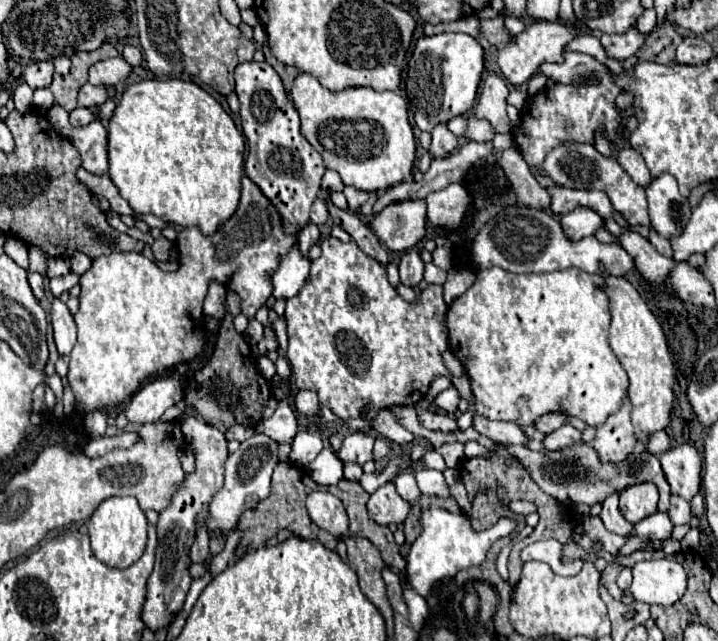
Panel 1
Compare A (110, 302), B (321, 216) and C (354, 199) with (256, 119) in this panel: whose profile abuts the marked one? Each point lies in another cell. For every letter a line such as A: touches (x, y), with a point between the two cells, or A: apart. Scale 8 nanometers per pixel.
A: touches (270, 202)
B: touches (311, 208)
C: apart

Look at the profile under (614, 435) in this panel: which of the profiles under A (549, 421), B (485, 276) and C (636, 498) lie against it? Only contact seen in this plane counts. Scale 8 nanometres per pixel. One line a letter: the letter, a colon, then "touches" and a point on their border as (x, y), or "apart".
A: apart
B: touches (611, 414)
C: apart

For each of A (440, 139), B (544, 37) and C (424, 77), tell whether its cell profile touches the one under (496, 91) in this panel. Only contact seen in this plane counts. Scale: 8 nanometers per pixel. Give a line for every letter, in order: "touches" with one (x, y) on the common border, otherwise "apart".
A: apart
B: touches (504, 78)
C: touches (476, 101)

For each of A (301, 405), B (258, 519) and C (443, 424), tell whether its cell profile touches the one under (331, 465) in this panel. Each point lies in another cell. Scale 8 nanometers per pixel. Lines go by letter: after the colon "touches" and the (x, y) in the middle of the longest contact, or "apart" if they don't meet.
A: apart
B: touches (310, 477)
C: apart

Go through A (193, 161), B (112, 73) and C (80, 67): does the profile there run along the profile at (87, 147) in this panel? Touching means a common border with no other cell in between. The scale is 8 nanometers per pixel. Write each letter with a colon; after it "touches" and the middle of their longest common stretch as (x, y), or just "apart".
A: touches (106, 148)
B: apart
C: touches (62, 106)

